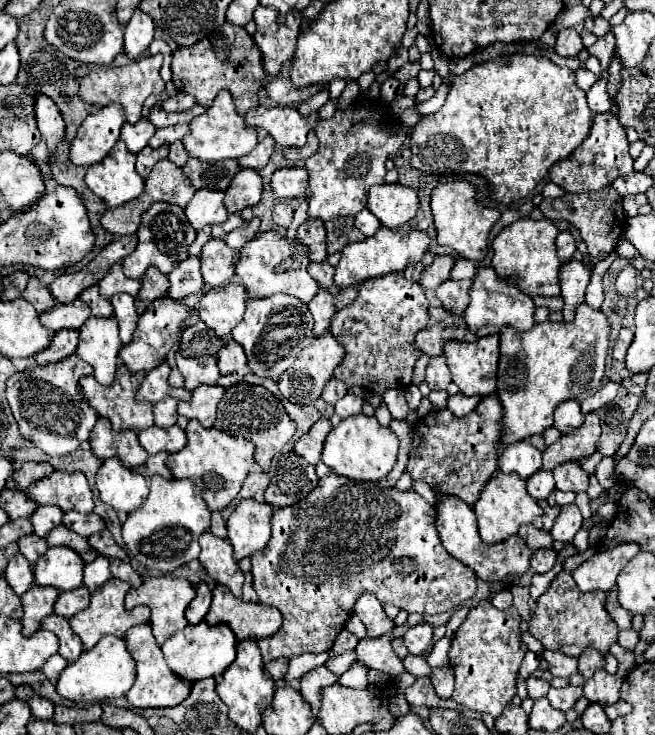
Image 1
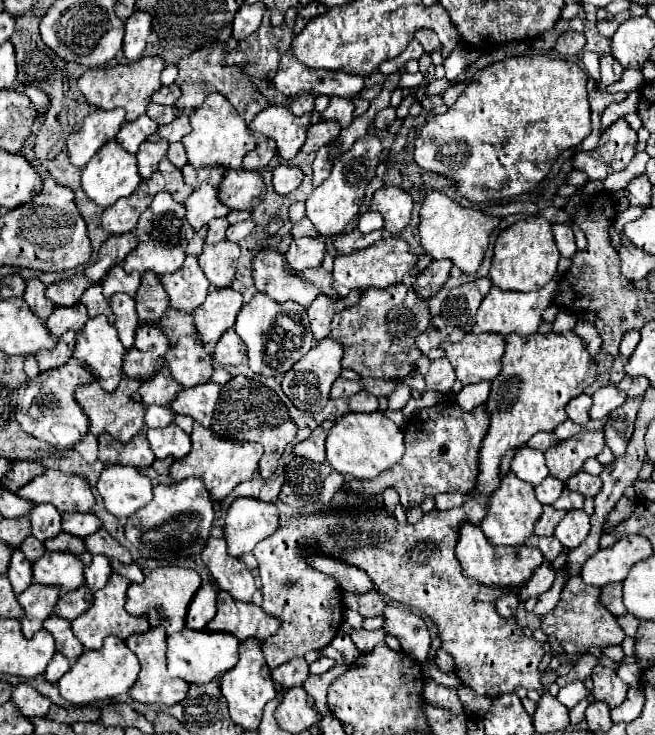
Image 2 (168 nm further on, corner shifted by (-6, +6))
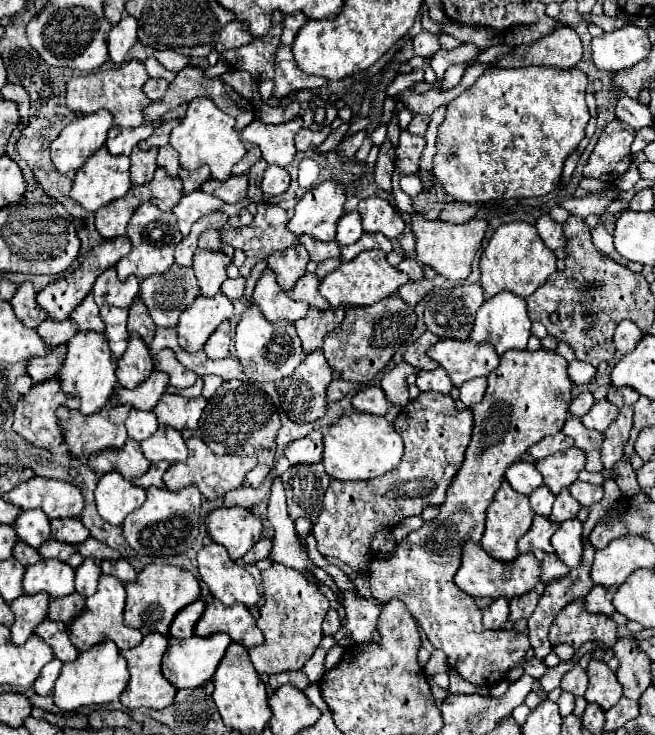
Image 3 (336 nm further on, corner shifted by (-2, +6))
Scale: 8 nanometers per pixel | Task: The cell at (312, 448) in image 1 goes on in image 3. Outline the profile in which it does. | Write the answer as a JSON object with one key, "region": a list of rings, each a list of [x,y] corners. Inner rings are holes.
{"region":[[[315,428],[305,438],[299,438],[285,448],[285,456],[291,464],[315,464],[321,462],[323,452],[323,434],[321,428]]]}

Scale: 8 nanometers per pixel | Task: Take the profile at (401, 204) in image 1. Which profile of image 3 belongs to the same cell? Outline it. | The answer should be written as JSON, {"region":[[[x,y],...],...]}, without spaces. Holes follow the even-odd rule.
{"region":[[[371,196],[359,202],[359,214],[363,220],[363,230],[365,232],[381,232],[387,238],[395,238],[403,232],[405,222],[397,208],[389,204],[389,200]]]}

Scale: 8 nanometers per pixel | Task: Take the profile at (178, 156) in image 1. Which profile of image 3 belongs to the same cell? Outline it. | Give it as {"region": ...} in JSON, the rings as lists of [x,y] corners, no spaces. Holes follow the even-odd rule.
{"region":[[[167,144],[167,146],[163,146],[163,148],[159,148],[159,156],[157,156],[157,164],[159,166],[163,166],[171,176],[177,176],[177,172],[179,172],[179,158],[177,158],[177,154],[175,154],[175,150]]]}

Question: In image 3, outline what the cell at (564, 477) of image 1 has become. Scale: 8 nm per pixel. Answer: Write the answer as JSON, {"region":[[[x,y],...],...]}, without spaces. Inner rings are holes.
{"region":[[[575,480],[571,486],[569,486],[569,492],[571,496],[581,504],[581,506],[593,506],[595,502],[599,502],[603,498],[603,488],[597,486],[597,484],[589,484],[589,482],[581,482],[581,480]]]}

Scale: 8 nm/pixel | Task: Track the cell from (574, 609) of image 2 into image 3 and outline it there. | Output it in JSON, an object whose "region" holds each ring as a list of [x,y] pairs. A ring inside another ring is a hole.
{"region":[[[583,598],[565,606],[549,628],[549,642],[553,646],[571,644],[573,648],[579,648],[593,640],[613,646],[617,642],[617,624],[609,616],[583,610]]]}

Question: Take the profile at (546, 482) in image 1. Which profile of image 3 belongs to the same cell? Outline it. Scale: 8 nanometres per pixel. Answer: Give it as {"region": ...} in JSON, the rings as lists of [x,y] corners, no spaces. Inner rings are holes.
{"region":[[[539,486],[529,494],[531,500],[531,508],[541,514],[541,516],[549,516],[551,514],[551,506],[555,502],[555,494],[551,494],[551,490],[547,490],[547,486]]]}

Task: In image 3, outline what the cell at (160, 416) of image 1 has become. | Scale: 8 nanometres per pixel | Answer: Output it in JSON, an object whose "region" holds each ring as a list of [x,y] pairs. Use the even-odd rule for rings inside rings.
{"region":[[[131,410],[129,418],[125,422],[129,438],[133,438],[137,442],[149,438],[157,430],[157,426],[159,426],[159,422],[157,422],[155,414],[153,412],[143,412],[143,410]]]}

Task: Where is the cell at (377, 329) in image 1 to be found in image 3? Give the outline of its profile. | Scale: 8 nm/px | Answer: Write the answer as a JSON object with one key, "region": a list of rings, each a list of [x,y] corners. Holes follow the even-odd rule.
{"region":[[[397,294],[377,302],[375,306],[357,306],[355,310],[347,308],[345,318],[339,328],[327,334],[323,344],[323,354],[333,370],[341,372],[343,380],[349,382],[371,382],[381,374],[381,370],[391,362],[395,352],[411,338],[417,324],[417,314],[407,302]]]}

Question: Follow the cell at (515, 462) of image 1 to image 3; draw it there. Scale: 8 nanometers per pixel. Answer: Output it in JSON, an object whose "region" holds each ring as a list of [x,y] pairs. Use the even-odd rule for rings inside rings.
{"region":[[[515,462],[511,468],[507,468],[505,478],[513,486],[513,490],[521,494],[531,494],[537,486],[543,484],[543,476],[533,462]]]}

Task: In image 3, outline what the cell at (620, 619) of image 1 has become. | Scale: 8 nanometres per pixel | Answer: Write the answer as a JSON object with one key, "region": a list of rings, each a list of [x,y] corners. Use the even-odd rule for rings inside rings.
{"region":[[[593,586],[591,592],[585,596],[585,610],[587,612],[599,612],[605,616],[611,616],[615,612],[615,606],[611,604],[615,590],[607,586]]]}

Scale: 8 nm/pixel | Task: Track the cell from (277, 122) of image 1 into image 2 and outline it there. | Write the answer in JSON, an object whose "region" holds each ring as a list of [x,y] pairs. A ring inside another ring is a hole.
{"region":[[[273,104],[267,110],[263,110],[263,114],[255,116],[255,120],[249,124],[249,130],[271,138],[277,146],[277,154],[283,160],[291,160],[305,142],[309,118],[311,114],[293,116],[289,114],[287,106]]]}

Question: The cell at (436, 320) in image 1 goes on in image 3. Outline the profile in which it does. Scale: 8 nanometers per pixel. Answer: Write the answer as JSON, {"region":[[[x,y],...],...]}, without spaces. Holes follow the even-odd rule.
{"region":[[[427,330],[419,340],[415,340],[413,344],[407,346],[407,350],[405,350],[405,354],[403,354],[403,360],[405,360],[407,364],[411,364],[411,366],[421,368],[421,370],[433,370],[433,368],[439,366],[439,364],[435,364],[435,362],[427,356],[427,350],[429,350],[429,346],[433,346],[433,344],[439,342],[439,340],[441,340],[439,336],[435,336],[435,334],[431,334],[431,332]]]}

